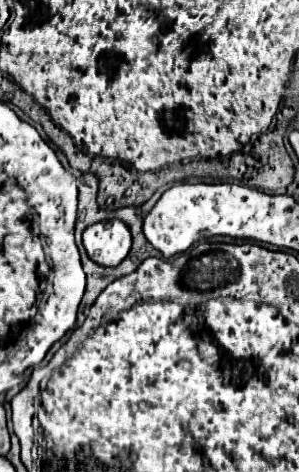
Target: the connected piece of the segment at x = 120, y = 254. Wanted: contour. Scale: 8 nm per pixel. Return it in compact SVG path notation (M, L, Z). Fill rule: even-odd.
M98 221L84 229L84 249L88 257L104 267L116 267L130 251L132 235L124 221Z

